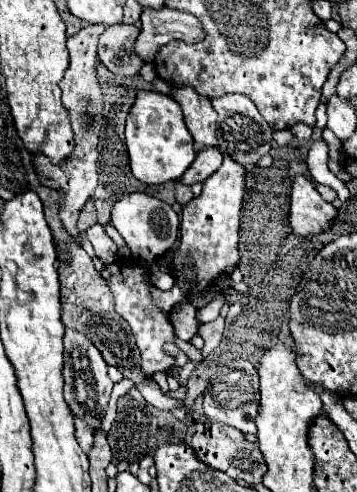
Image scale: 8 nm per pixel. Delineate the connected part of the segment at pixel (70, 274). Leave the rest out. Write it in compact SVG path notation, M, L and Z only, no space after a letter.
M72 246L72 266L64 270L64 266L58 266L60 272L60 302L62 302L62 324L64 326L76 326L76 330L84 330L92 342L98 346L100 354L110 366L116 366L124 378L128 378L134 384L148 382L150 378L142 374L140 370L140 352L134 344L130 326L116 314L112 292L108 290L108 284L104 284L104 278L96 272L92 260L88 258L86 250L80 246Z

